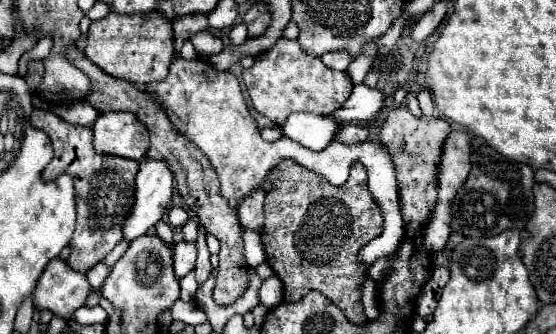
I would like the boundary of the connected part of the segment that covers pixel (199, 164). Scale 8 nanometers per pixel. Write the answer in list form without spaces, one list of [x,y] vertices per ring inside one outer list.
[[[75,46],[69,48],[67,54],[69,54],[69,60],[91,78],[93,88],[91,88],[91,94],[87,96],[87,102],[97,112],[109,112],[109,110],[133,112],[147,126],[149,136],[151,136],[151,146],[149,146],[147,158],[163,158],[163,160],[167,160],[169,168],[175,174],[179,194],[183,196],[187,206],[197,214],[197,218],[205,226],[205,230],[209,234],[213,234],[221,242],[219,274],[217,274],[217,284],[215,284],[215,290],[213,290],[213,300],[217,304],[221,304],[221,306],[233,304],[239,296],[243,296],[243,292],[249,286],[249,264],[245,262],[245,256],[243,256],[243,236],[241,236],[241,222],[239,222],[237,210],[231,208],[225,198],[221,198],[217,174],[209,166],[207,158],[195,148],[195,144],[191,144],[185,136],[181,136],[181,134],[177,134],[173,130],[173,124],[169,122],[165,112],[157,106],[157,102],[143,88],[105,74],[99,66],[95,66],[91,60],[85,58],[83,50],[79,50]]]

